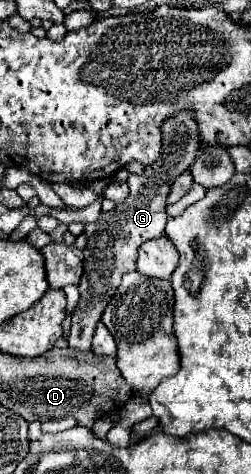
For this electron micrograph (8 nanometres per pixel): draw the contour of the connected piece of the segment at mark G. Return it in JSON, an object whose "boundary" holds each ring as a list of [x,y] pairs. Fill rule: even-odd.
{"boundary":[[[180,111],[174,119],[166,121],[162,127],[164,145],[162,145],[162,157],[148,165],[140,175],[130,175],[130,197],[120,203],[114,211],[102,213],[100,221],[86,223],[86,235],[88,245],[84,249],[84,275],[78,285],[80,289],[80,303],[72,315],[72,329],[68,337],[68,347],[76,351],[88,351],[92,343],[92,335],[96,329],[96,323],[102,317],[102,311],[110,297],[114,295],[120,279],[128,271],[136,271],[136,259],[138,259],[138,247],[148,241],[164,235],[164,225],[168,221],[166,217],[166,197],[170,191],[172,181],[184,173],[196,159],[196,153],[200,149],[198,145],[198,129],[196,121],[190,111]]]}

